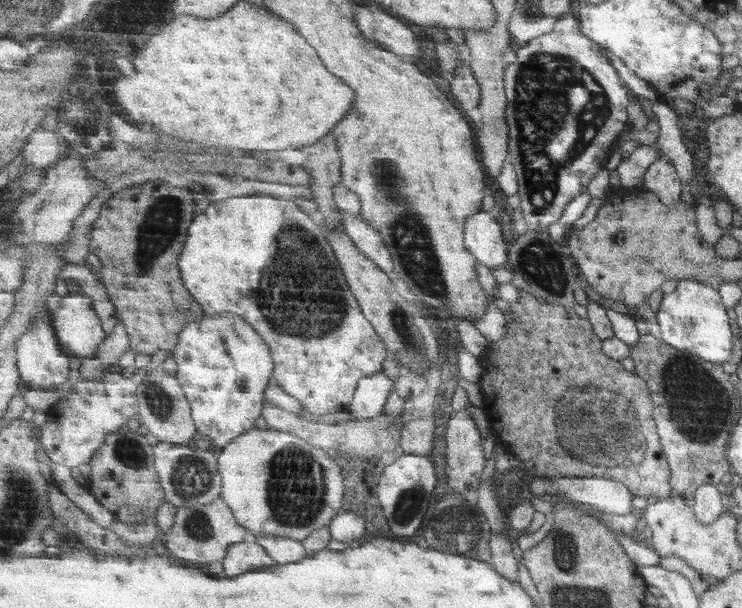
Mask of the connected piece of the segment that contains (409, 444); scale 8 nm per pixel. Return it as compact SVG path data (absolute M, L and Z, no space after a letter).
M412 419L401 430L405 453L430 457L436 440L436 424L432 420Z

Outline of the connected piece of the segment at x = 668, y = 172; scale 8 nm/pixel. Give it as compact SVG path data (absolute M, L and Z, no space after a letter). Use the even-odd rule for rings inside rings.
M658 158L648 167L644 173L643 186L666 206L673 206L681 201L682 185L674 165L668 160Z

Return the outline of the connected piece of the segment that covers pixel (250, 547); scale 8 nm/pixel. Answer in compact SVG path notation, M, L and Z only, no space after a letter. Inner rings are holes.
M249 539L233 545L223 564L226 575L232 578L274 567L277 562L256 539Z

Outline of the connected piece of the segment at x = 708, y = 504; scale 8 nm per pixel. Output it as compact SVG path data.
M702 485L694 493L695 504L692 506L694 518L702 524L712 524L726 509L726 501L716 486Z

